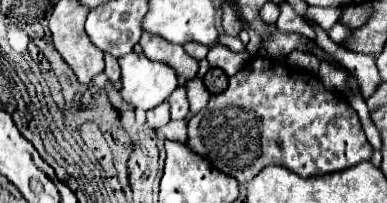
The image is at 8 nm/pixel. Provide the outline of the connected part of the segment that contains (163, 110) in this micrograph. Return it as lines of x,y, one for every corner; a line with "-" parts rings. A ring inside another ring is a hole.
161,103
159,107
147,111
147,125
151,129
159,129
163,125
167,125
171,121
171,115
169,115
169,105
167,103

